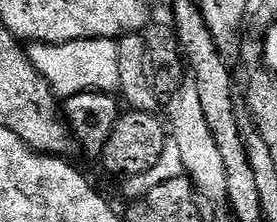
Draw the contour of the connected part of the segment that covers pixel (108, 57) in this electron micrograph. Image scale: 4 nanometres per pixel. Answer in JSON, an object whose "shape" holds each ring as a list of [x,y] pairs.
{"shape":[[[100,37],[94,41],[68,41],[58,45],[33,43],[27,49],[31,63],[52,87],[58,98],[76,93],[112,93],[119,90],[119,51],[117,41]]]}

